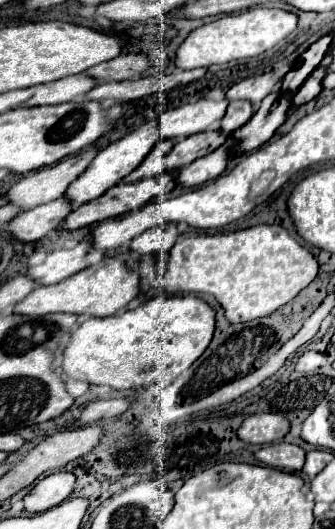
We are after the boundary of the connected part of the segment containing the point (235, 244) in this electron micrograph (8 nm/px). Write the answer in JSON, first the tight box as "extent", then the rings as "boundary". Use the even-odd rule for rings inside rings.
{"extent":[157,225,319,323],"boundary":[[[255,225],[231,232],[196,233],[180,236],[175,247],[171,247],[171,257],[167,271],[157,285],[167,293],[211,293],[223,305],[225,315],[231,323],[245,323],[251,319],[265,317],[289,303],[301,289],[305,289],[319,273],[319,263],[315,255],[301,247],[297,239],[281,225]]]}

